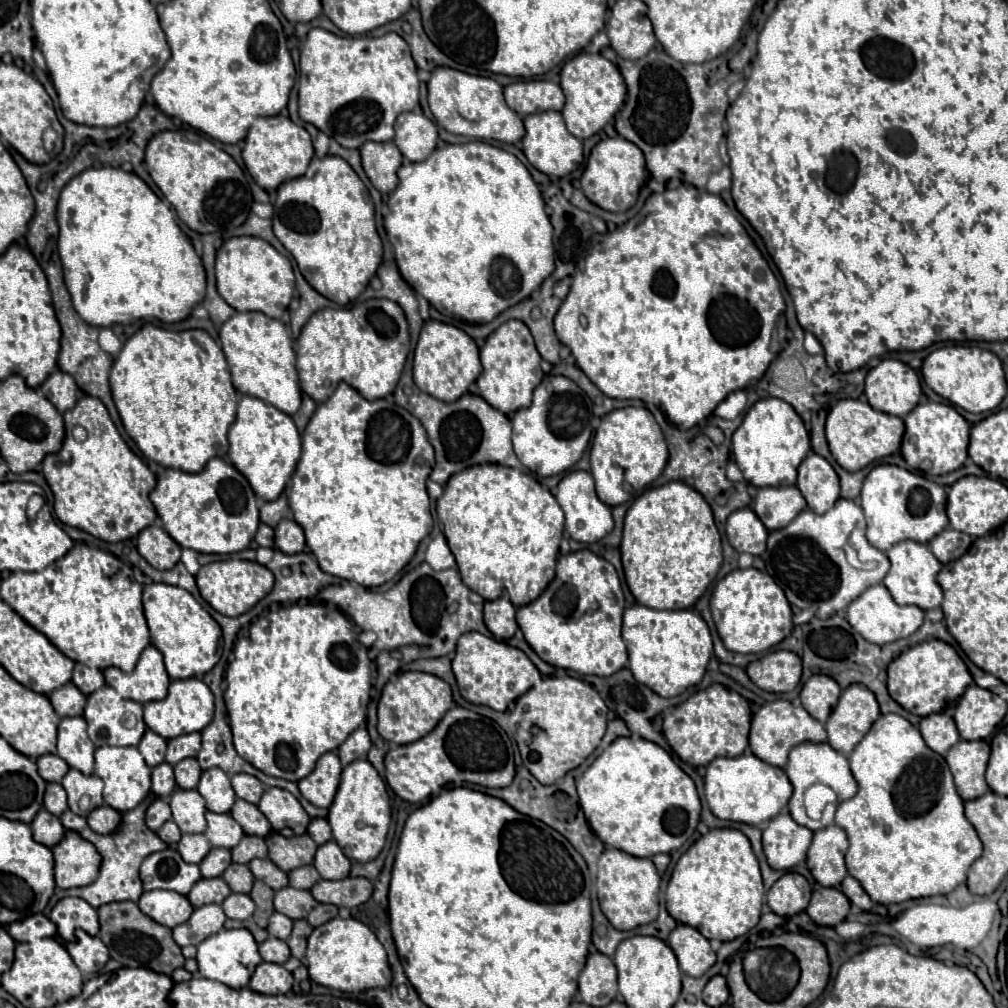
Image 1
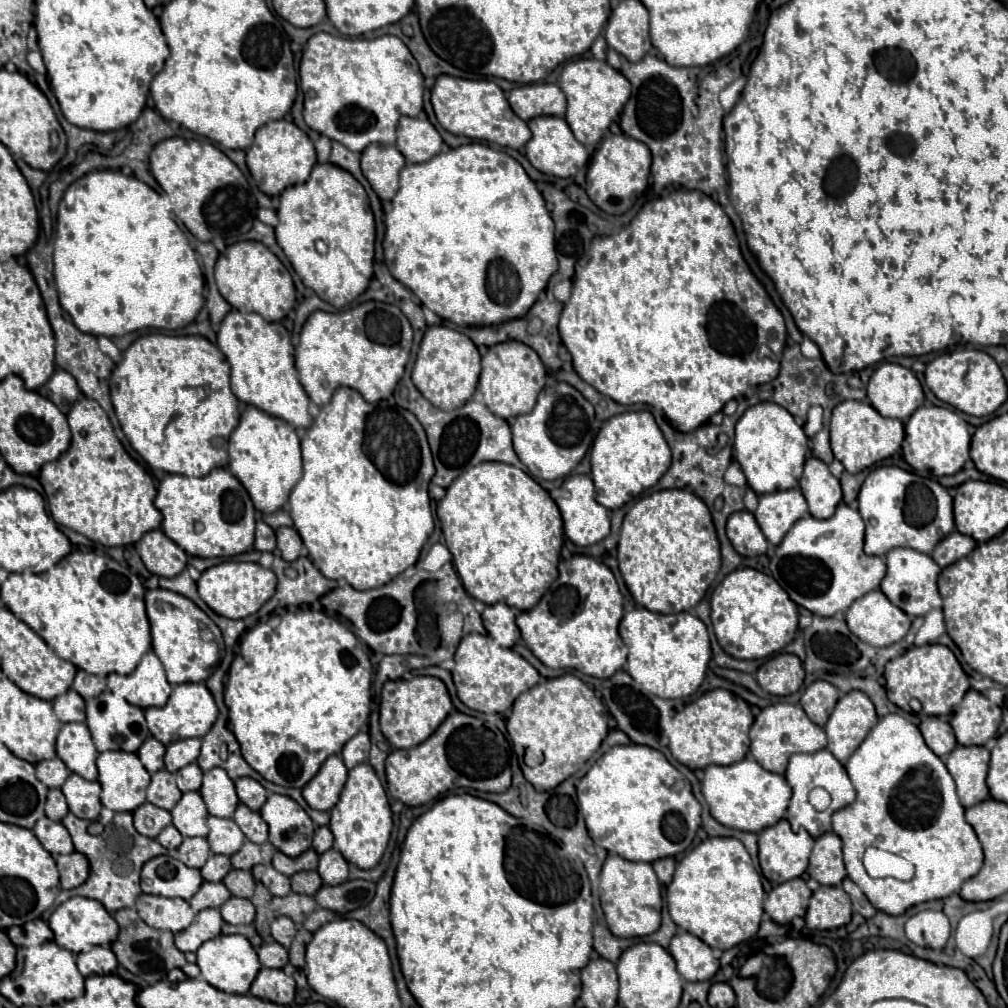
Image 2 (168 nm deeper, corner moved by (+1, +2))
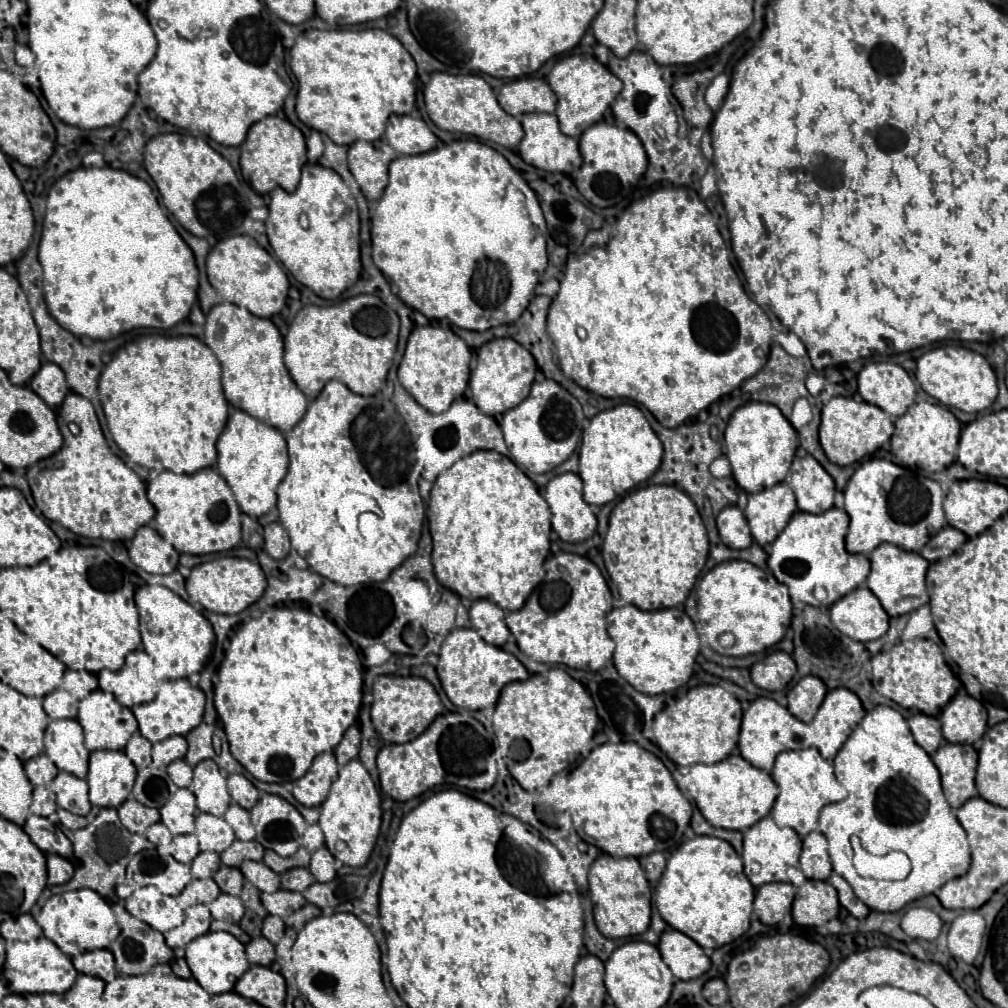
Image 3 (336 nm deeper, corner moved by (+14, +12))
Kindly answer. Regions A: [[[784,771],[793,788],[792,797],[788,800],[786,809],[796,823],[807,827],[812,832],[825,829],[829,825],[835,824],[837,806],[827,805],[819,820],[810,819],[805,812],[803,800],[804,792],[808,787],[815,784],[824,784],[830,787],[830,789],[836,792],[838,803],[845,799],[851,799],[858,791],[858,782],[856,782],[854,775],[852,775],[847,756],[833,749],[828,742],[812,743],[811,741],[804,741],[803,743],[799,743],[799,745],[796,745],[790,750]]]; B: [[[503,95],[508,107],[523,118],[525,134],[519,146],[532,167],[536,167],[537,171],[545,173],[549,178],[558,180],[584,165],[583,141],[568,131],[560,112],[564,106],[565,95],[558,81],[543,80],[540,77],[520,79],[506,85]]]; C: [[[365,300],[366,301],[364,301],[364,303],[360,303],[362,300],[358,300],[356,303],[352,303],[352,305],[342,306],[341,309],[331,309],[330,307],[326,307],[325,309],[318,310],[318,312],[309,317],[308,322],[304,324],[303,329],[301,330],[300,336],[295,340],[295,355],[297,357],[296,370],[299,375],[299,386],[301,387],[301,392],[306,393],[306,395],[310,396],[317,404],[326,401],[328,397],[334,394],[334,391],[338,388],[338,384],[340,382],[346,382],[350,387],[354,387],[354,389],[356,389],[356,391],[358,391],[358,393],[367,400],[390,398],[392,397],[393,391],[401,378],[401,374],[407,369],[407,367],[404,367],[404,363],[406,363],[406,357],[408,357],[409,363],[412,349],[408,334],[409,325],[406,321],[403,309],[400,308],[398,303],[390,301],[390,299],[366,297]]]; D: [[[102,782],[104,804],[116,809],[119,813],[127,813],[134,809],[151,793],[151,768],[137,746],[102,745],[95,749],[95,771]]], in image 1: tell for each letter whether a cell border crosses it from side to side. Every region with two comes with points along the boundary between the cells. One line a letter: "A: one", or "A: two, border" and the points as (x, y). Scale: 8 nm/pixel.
A: one
B: two, border (559, 111), (544, 109), (526, 114), (523, 118)
C: one
D: one

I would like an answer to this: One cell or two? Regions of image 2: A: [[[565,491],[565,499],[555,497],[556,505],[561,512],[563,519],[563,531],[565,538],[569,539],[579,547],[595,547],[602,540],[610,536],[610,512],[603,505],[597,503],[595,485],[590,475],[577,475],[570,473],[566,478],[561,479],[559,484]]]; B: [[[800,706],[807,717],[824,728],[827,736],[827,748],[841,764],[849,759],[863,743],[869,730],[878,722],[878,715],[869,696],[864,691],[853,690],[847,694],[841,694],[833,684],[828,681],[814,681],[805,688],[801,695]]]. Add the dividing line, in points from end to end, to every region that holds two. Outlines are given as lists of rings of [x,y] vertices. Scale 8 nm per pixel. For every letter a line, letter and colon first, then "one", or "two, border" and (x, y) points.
A: one
B: two, border (841, 694), (834, 704), (824, 727)

